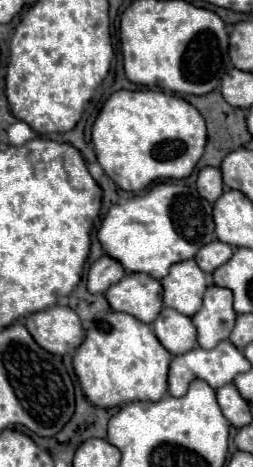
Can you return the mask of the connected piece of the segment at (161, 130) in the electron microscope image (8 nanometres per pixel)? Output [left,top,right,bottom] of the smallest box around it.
[93,89,207,192]

